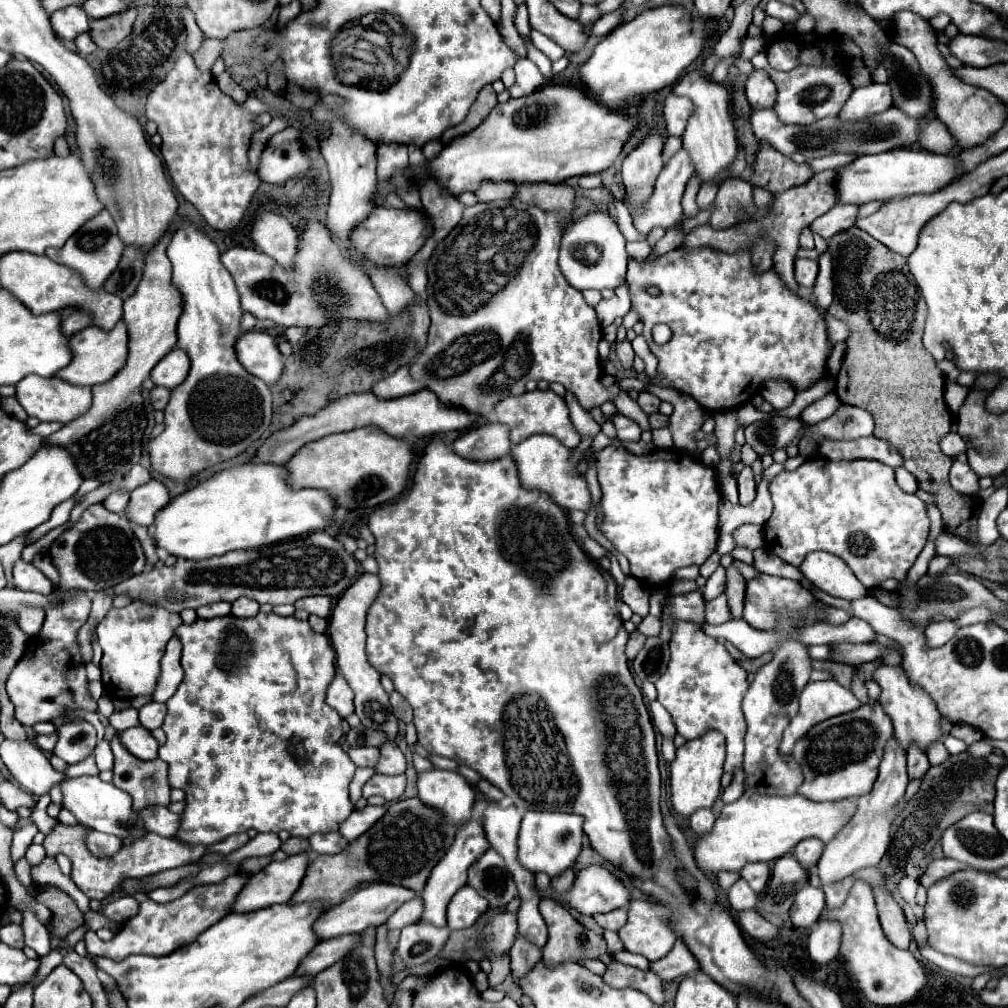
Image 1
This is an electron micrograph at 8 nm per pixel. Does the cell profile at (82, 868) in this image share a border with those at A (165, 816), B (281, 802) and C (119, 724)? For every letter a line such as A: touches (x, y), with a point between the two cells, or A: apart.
A: touches (162, 836)
B: touches (191, 843)
C: apart

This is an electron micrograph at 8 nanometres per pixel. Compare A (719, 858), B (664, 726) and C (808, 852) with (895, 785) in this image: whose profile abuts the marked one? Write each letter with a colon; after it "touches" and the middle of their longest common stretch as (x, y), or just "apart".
A: touches (845, 823)
B: apart
C: touches (820, 856)

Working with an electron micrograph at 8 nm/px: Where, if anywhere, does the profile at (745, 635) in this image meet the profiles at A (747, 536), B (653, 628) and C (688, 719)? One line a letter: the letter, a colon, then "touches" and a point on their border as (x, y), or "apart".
A: apart
B: apart
C: touches (710, 634)

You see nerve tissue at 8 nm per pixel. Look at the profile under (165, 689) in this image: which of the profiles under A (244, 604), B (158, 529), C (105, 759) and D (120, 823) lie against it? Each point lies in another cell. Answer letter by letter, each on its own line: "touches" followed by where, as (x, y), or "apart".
A: apart
B: apart
C: apart
D: apart

